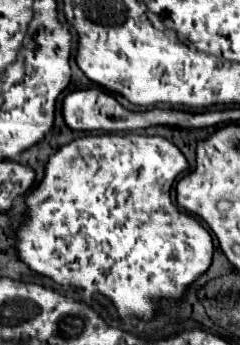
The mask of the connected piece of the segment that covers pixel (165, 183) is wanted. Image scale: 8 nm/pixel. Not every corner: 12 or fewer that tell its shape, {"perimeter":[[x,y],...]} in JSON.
{"perimeter":[[97,134],[49,158],[17,230],[63,289],[151,318],[209,268],[185,156]]}

